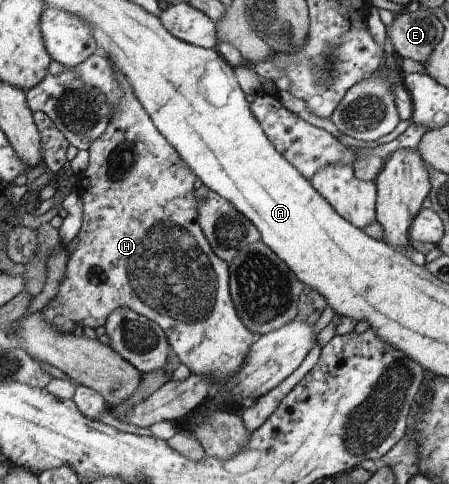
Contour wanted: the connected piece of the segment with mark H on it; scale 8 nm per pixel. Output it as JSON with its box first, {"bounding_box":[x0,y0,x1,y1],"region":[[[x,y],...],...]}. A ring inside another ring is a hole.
{"bounding_box":[40,61,254,384],"region":[[[111,61],[111,67],[116,75],[116,81],[121,83],[123,95],[117,113],[108,122],[106,131],[89,147],[89,164],[86,170],[78,173],[77,185],[74,187],[76,193],[80,195],[83,201],[83,216],[80,232],[78,233],[78,245],[69,255],[66,265],[66,271],[55,298],[51,299],[40,313],[48,324],[54,324],[55,327],[63,334],[72,334],[74,327],[90,327],[96,329],[100,325],[105,325],[107,317],[116,309],[127,307],[137,314],[143,315],[150,319],[151,322],[157,323],[160,329],[166,334],[169,347],[172,355],[178,356],[181,363],[184,363],[192,374],[206,376],[212,378],[215,384],[219,384],[222,380],[227,380],[230,376],[243,366],[244,360],[249,352],[249,347],[252,345],[254,334],[243,325],[242,320],[236,313],[235,305],[233,304],[231,293],[229,292],[228,263],[224,263],[222,259],[218,259],[214,255],[214,251],[210,249],[200,225],[197,220],[197,201],[195,196],[194,181],[197,175],[190,169],[190,166],[180,157],[180,154],[168,140],[156,129],[153,121],[138,98],[134,95],[131,85],[128,80],[122,75]]]}

